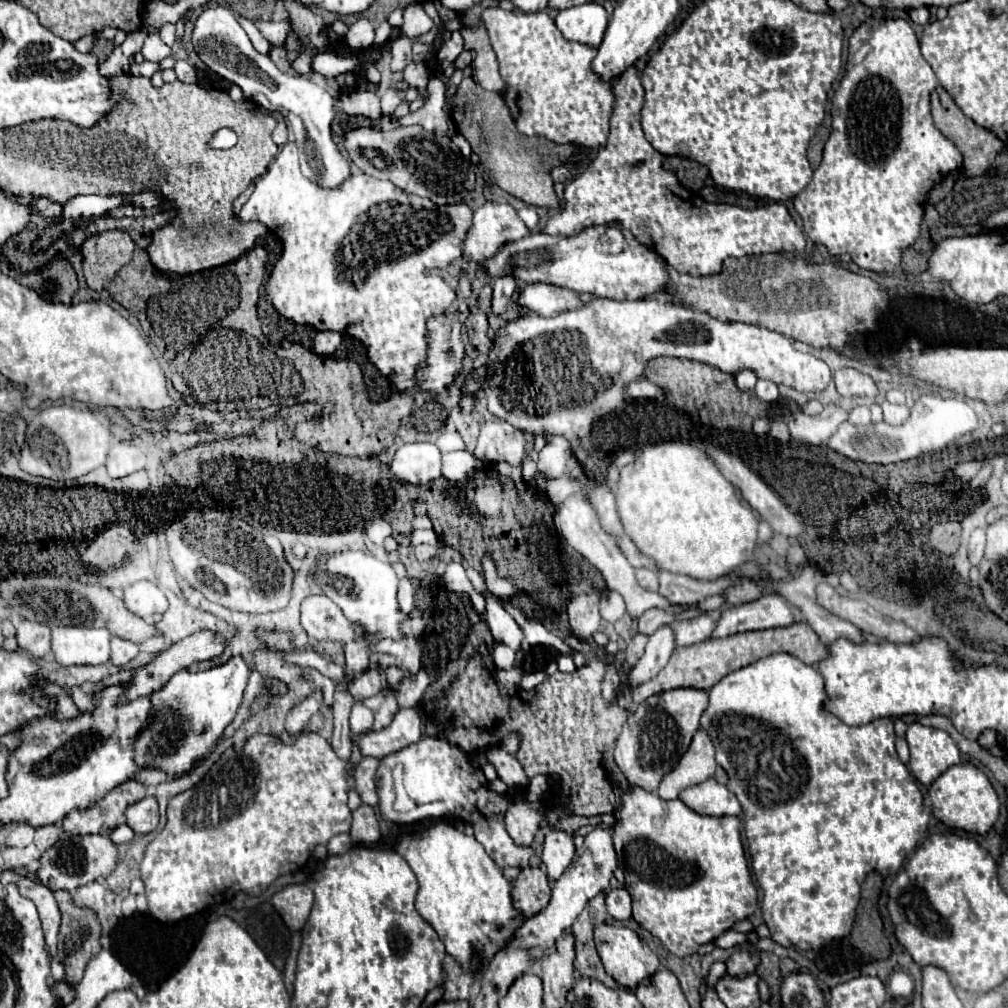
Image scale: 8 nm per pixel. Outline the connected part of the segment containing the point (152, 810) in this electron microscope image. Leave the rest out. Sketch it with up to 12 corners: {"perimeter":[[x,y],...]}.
{"perimeter":[[146,797],[126,809],[126,825],[146,835],[158,825],[158,803]]}

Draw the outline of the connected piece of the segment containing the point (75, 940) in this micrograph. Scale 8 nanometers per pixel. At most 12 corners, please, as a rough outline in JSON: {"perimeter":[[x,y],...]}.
{"perimeter":[[56,891],[58,955],[76,985],[102,949],[98,915]]}

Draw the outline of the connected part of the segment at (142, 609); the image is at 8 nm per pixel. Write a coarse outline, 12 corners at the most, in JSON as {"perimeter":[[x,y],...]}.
{"perimeter":[[152,583],[126,589],[124,603],[142,619],[164,613],[168,599]]}

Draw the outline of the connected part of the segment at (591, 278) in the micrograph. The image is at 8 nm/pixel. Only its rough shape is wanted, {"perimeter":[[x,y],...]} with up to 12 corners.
{"perimeter":[[600,227],[530,233],[484,263],[490,277],[582,295],[644,299],[664,291],[664,259],[628,229],[600,251]]}

